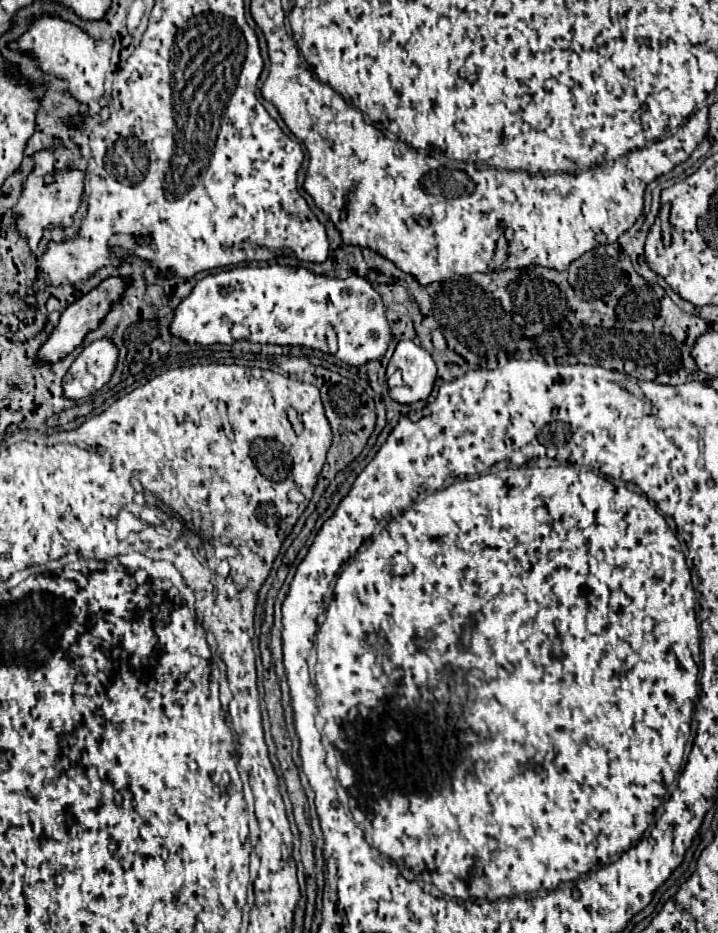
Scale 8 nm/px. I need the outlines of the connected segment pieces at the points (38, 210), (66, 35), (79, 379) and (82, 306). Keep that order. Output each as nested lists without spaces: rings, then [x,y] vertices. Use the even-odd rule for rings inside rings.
[[[45,149],[45,151],[37,153],[35,171],[29,175],[29,179],[25,183],[25,189],[23,189],[23,195],[21,195],[21,199],[19,199],[17,207],[15,207],[15,219],[17,219],[15,229],[21,235],[27,237],[27,243],[29,243],[31,251],[37,249],[37,245],[39,245],[39,241],[43,237],[45,225],[51,225],[51,223],[71,225],[73,223],[71,217],[77,211],[77,207],[79,207],[81,193],[83,193],[83,171],[65,171],[65,173],[55,175],[51,149]],[[43,175],[53,175],[55,183],[43,185]]]
[[[41,17],[31,23],[29,31],[15,43],[13,49],[27,49],[33,57],[41,63],[41,69],[47,73],[55,73],[63,77],[69,85],[69,91],[75,95],[77,101],[87,103],[91,113],[99,113],[101,105],[99,99],[103,95],[103,83],[109,69],[109,55],[111,55],[111,39],[109,41],[95,41],[87,33],[83,33],[73,23],[55,19],[55,17]]]
[[[109,339],[93,341],[73,361],[63,377],[63,397],[83,399],[99,391],[113,375],[117,363],[117,347]]]
[[[109,277],[109,279],[105,279],[99,287],[95,287],[91,293],[83,295],[79,301],[75,301],[73,305],[69,305],[69,307],[63,311],[63,315],[61,315],[57,327],[53,329],[53,333],[51,333],[51,335],[47,337],[47,341],[39,347],[39,351],[37,351],[37,363],[55,363],[55,361],[63,359],[65,355],[69,355],[77,345],[81,345],[83,337],[85,337],[93,327],[99,327],[101,319],[109,313],[111,303],[121,297],[121,293],[123,293],[127,281],[129,281],[129,279],[123,279],[123,277]]]

